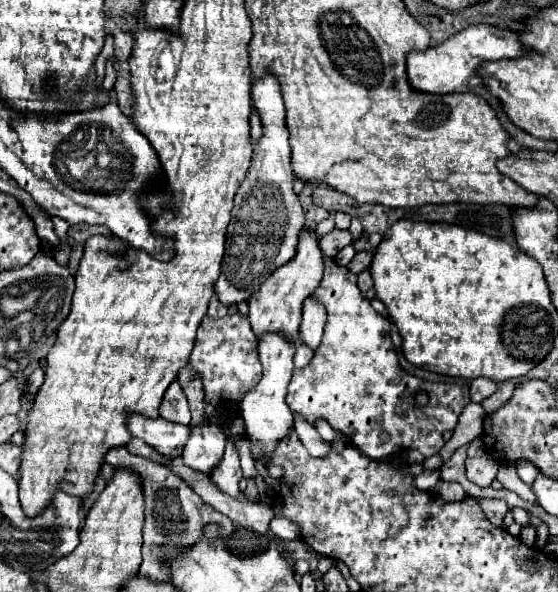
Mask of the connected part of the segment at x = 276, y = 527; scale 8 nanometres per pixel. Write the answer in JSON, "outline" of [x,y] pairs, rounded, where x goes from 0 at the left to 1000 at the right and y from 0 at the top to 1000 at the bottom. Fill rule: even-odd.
{"outline":[[[495,872],[482,889],[484,897],[502,909],[534,909],[534,889],[509,872]]]}

